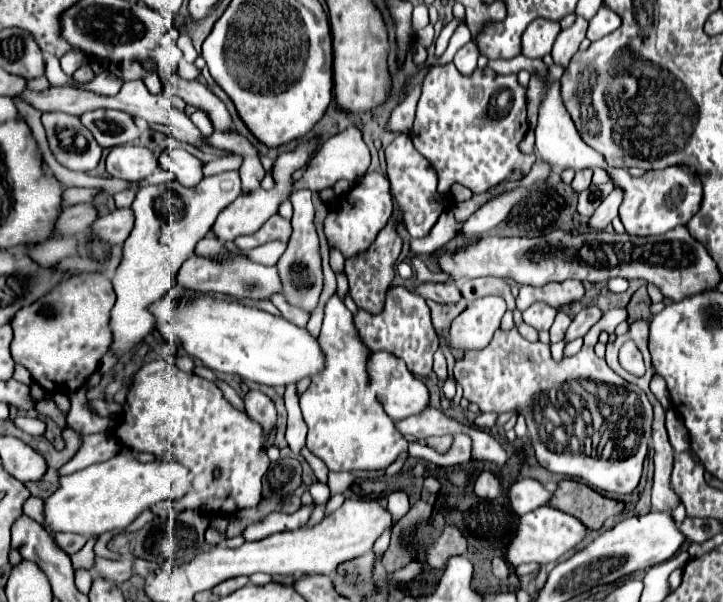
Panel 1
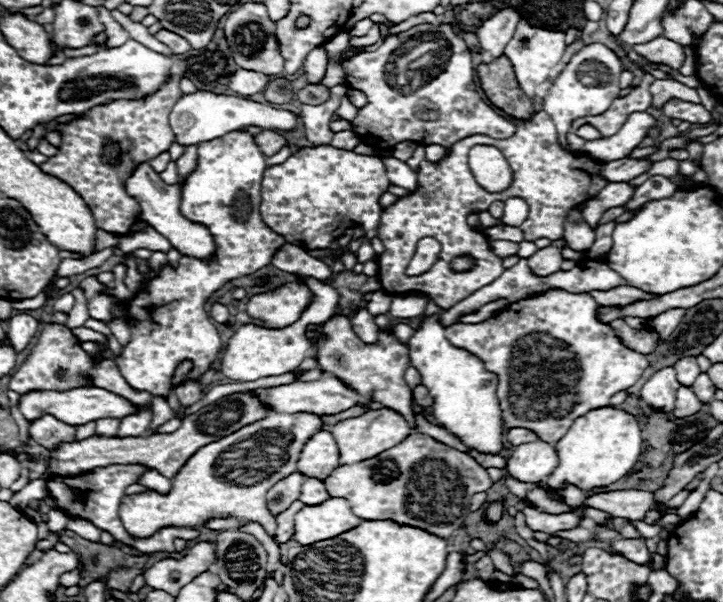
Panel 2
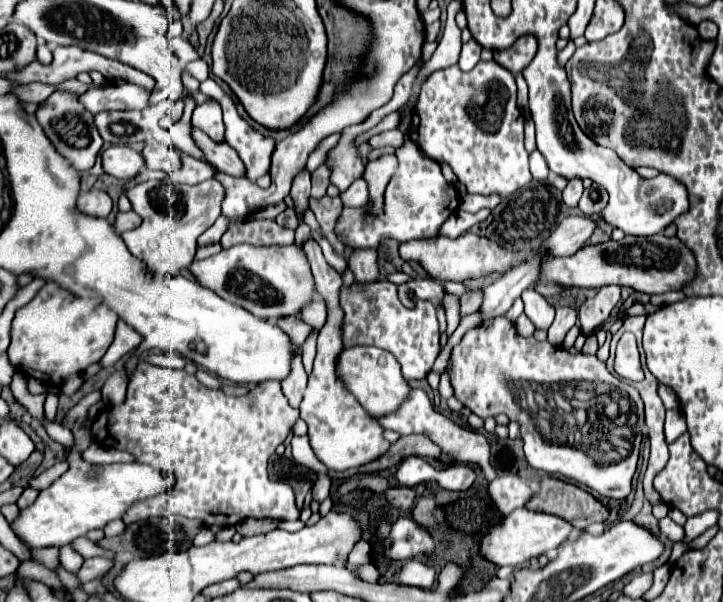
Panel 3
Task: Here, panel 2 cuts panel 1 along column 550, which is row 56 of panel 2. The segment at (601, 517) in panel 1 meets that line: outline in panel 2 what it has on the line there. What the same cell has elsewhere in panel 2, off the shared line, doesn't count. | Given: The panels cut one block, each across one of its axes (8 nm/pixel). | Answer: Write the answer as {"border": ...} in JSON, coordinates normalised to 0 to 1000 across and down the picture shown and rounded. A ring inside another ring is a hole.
{"border":[[[697,90],[683,96],[678,106],[664,106],[658,116],[669,156],[686,179],[722,199],[739,189],[739,169],[722,153],[711,113]]]}

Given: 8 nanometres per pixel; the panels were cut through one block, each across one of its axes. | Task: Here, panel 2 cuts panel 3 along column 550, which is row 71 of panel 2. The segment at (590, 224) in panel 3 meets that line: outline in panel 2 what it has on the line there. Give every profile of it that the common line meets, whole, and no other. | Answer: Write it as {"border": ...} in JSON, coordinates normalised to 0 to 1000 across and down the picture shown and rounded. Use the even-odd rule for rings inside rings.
{"border":[[[329,113],[324,123],[318,123],[318,146],[335,159],[346,159],[346,156],[357,156],[368,146],[368,140],[373,136],[371,126],[360,123],[360,120],[349,120],[349,116],[337,116]]]}

